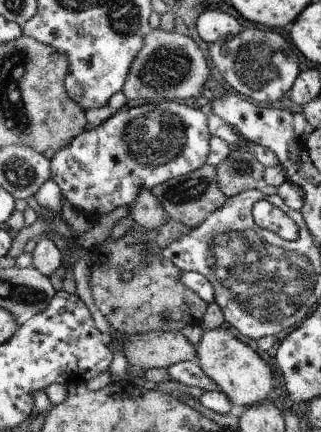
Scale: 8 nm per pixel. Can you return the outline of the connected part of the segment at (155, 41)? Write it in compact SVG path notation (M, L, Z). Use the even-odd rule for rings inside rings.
M160 26L146 34L144 46L134 58L122 92L128 100L152 98L157 101L187 100L203 95L209 76L210 66L196 41L173 30Z

